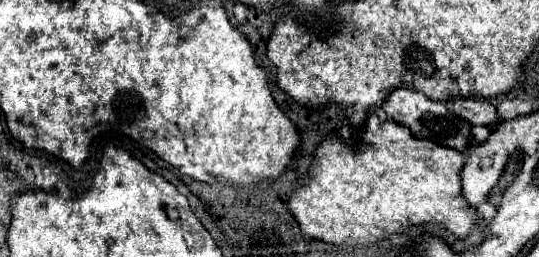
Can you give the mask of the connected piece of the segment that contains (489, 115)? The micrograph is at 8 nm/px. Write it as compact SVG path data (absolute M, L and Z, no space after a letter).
M458 97L458 99L446 101L446 103L454 107L456 115L462 115L462 119L466 119L472 125L494 125L498 121L496 107L490 105L488 101Z

